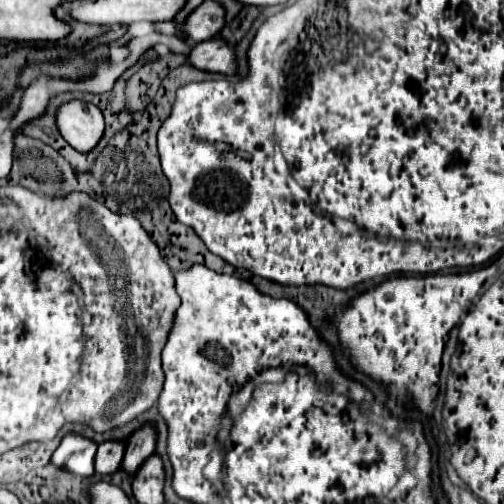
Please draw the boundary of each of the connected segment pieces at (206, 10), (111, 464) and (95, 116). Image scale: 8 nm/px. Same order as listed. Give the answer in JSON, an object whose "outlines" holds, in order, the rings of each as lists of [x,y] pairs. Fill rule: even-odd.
{"outlines":[[[[205,1],[187,17],[183,25],[177,25],[175,21],[167,21],[167,23],[159,23],[157,27],[161,33],[169,33],[169,35],[177,35],[177,31],[181,29],[187,35],[187,39],[193,43],[207,41],[213,39],[225,27],[225,7],[219,1]]],[[[103,441],[97,449],[95,471],[101,473],[101,475],[117,471],[121,467],[123,453],[125,453],[125,443],[123,441]]],[[[69,101],[59,109],[57,125],[63,139],[79,153],[89,153],[103,137],[105,121],[93,103]]]]}

